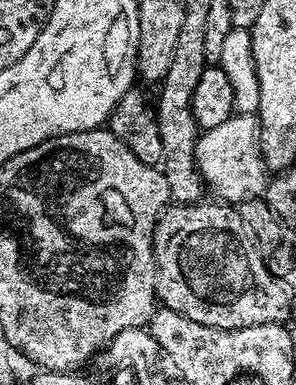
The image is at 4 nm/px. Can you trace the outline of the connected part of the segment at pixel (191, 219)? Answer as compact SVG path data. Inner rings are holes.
M216 200L206 201L194 204L170 204L156 220L155 230L152 232L152 249L156 260L154 280L156 298L165 309L187 317L197 324L218 329L245 329L244 316L248 316L248 308L252 308L252 304L248 304L248 300L252 300L249 289L245 289L237 301L221 304L206 301L194 294L184 278L184 264L180 262L180 254L188 237L194 234L198 236L214 233L212 230L228 234L232 232L232 228L241 227L241 216L233 205ZM236 316L240 316L240 320L236 320Z

